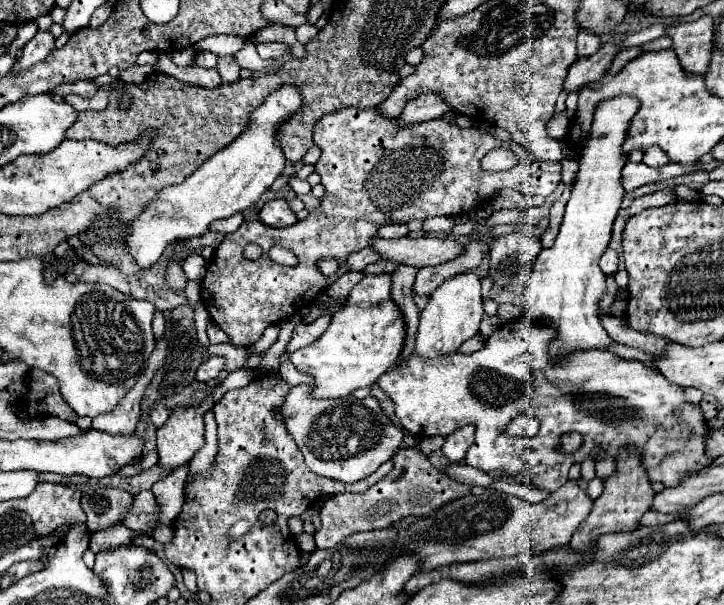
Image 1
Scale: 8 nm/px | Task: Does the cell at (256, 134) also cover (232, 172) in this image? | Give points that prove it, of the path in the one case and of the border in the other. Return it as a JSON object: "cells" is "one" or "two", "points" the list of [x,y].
{"cells":"one","points":[[239,153]]}

